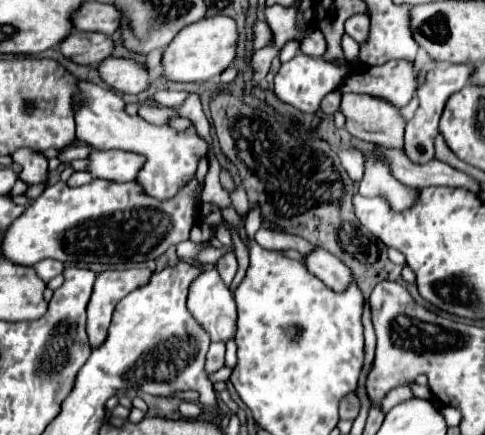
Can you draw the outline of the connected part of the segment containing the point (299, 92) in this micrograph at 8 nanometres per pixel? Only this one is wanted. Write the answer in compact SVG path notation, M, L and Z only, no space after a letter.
M298 54L294 56L290 62L282 64L280 72L276 74L274 78L274 92L280 100L296 106L298 110L302 112L308 112L308 114L314 114L322 102L322 98L328 94L328 92L334 92L336 88L342 86L342 80L354 70L354 66L350 62L346 64L340 64L336 66L334 62L328 62L328 60L322 60L322 58L310 58L306 54Z

